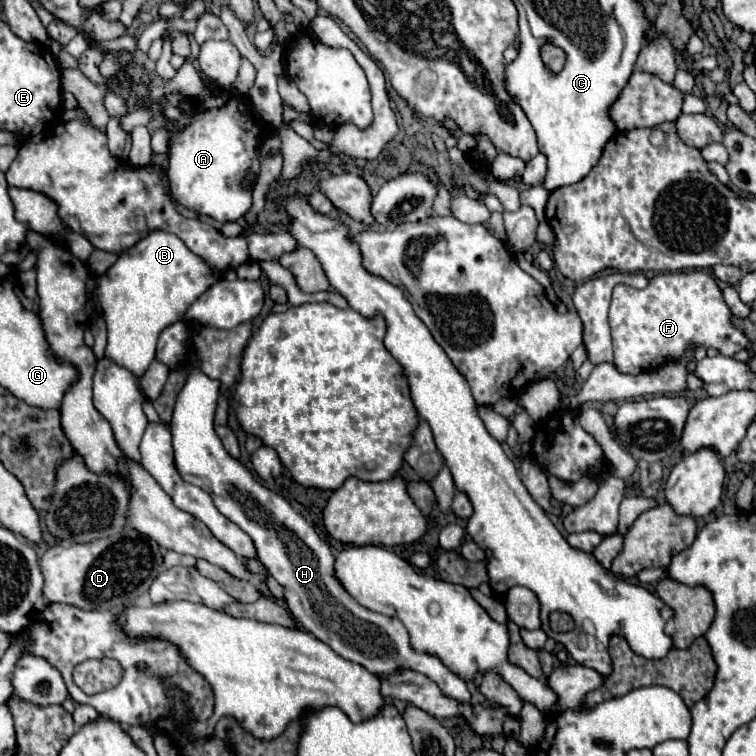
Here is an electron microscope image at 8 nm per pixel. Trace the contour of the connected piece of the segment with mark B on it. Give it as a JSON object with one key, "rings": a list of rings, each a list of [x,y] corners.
{"rings":[[[156,230],[118,256],[110,270],[96,276],[94,302],[100,306],[108,326],[106,358],[140,376],[156,354],[158,334],[184,318],[188,306],[214,282],[220,280],[212,266],[190,252],[186,244],[170,232]]]}

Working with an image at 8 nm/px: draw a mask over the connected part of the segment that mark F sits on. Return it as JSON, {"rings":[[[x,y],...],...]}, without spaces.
{"rings":[[[704,270],[656,274],[644,290],[618,284],[612,294],[610,328],[614,366],[630,376],[676,362],[690,350],[690,346],[714,348],[722,356],[734,356],[750,344],[744,330],[734,326],[730,308],[726,306],[714,276]]]}

